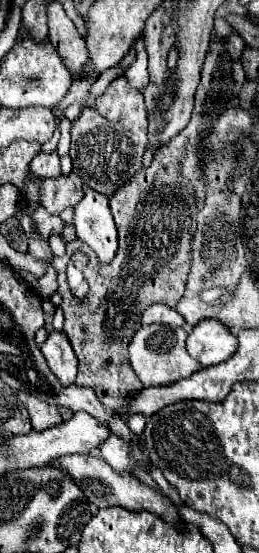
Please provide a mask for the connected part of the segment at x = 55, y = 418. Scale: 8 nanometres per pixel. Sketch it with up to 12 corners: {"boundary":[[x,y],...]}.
{"boundary":[[18,392],[34,430],[62,424],[56,406]]}

